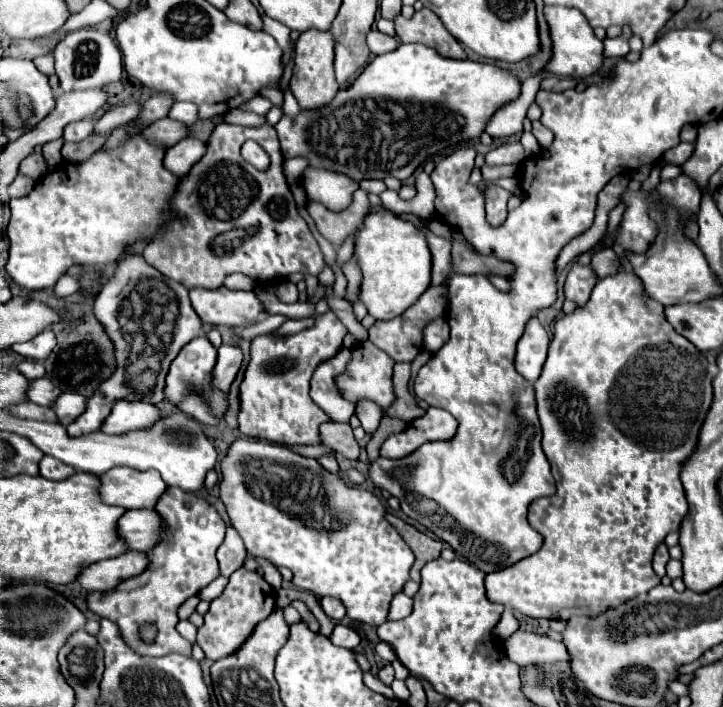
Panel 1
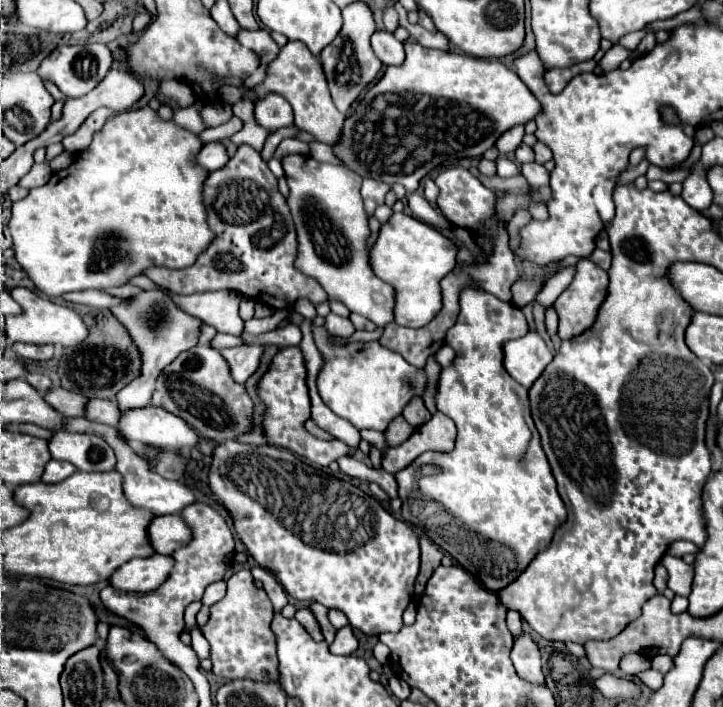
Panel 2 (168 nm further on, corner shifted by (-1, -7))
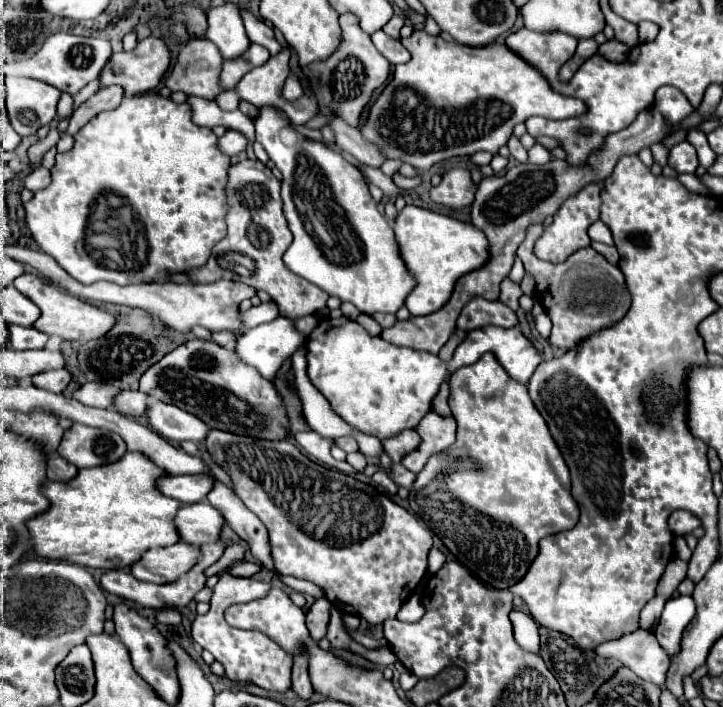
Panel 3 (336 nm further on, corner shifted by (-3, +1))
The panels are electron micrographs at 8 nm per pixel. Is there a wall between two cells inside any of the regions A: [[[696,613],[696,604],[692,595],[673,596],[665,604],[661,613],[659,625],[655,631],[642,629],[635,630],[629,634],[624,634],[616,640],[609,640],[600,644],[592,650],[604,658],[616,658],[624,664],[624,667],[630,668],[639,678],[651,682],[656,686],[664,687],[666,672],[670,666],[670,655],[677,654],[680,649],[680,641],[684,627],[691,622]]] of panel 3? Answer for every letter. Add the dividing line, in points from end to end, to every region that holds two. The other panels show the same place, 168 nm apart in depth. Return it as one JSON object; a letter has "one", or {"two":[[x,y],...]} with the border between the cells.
{"A":{"two":[[654,631],[656,640],[669,655]]}}

